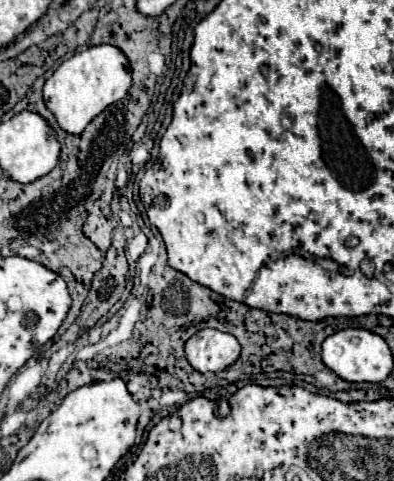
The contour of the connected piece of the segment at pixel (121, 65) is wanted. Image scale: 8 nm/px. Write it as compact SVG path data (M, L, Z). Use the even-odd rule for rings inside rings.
M96 45L74 53L52 73L52 77L44 85L44 103L54 115L60 129L64 129L70 135L78 135L108 105L124 99L130 85L132 77L122 51L112 45Z

